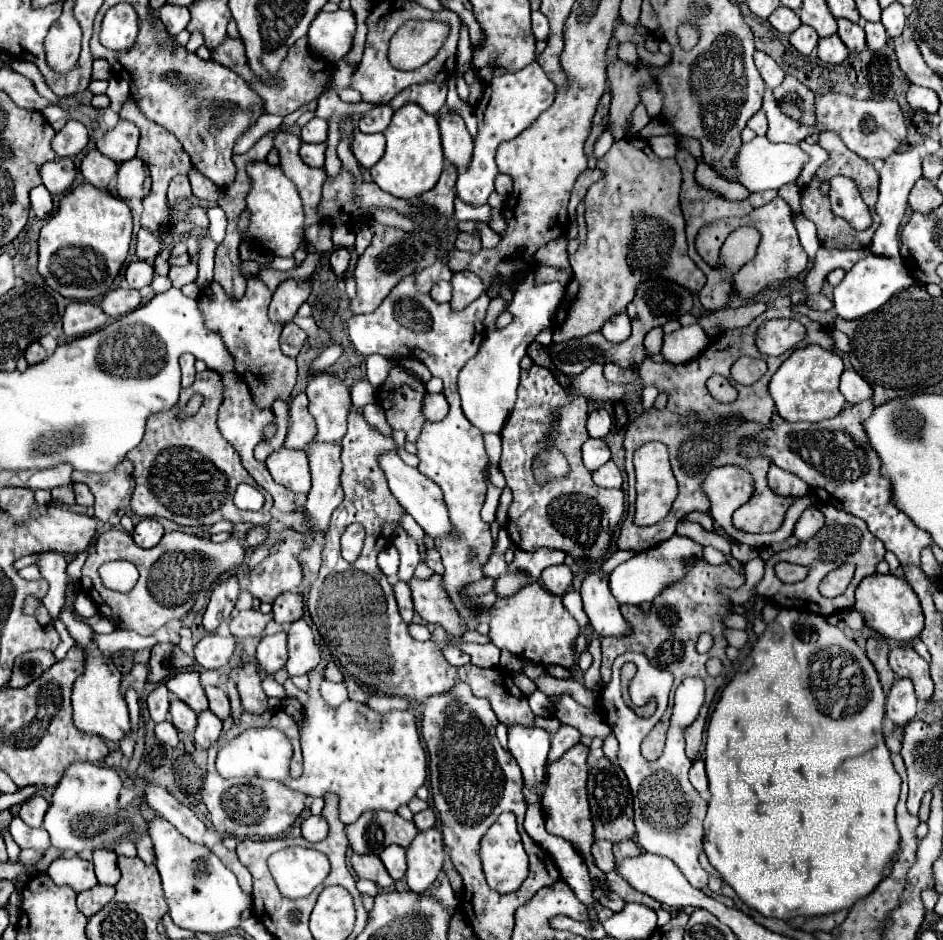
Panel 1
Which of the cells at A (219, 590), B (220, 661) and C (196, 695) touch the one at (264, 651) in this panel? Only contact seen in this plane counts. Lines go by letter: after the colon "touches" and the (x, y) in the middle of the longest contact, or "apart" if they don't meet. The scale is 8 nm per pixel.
A: apart
B: apart
C: apart

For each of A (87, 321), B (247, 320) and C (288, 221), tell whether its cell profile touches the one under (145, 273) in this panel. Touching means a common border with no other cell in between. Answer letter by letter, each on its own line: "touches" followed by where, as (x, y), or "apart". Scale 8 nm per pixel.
A: apart
B: apart
C: apart

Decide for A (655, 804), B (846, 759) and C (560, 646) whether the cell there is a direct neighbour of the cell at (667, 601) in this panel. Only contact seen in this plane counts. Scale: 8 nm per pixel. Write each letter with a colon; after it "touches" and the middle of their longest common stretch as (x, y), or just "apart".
A: touches (619, 656)
B: touches (728, 679)
C: apart

